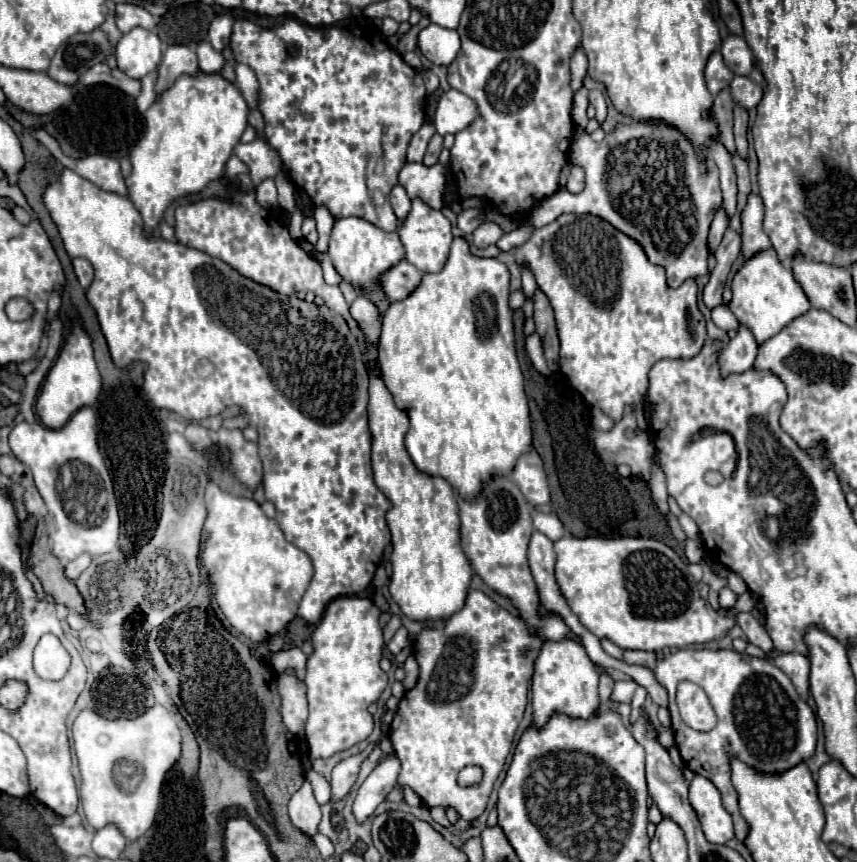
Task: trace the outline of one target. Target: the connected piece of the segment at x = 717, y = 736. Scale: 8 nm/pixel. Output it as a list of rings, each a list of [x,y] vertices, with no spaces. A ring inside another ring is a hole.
[[[683,648],[683,650],[675,650],[669,656],[665,656],[663,660],[657,662],[655,668],[655,678],[667,688],[669,692],[669,712],[671,712],[671,722],[673,722],[673,734],[675,734],[675,744],[683,756],[683,762],[687,768],[691,768],[695,774],[699,772],[701,776],[709,778],[721,792],[723,796],[723,804],[725,808],[731,812],[733,822],[735,822],[735,836],[739,840],[743,840],[747,836],[747,824],[739,814],[737,808],[737,794],[731,786],[731,776],[729,776],[729,756],[739,756],[739,760],[751,764],[757,770],[763,772],[783,772],[803,760],[807,760],[817,744],[817,718],[813,708],[797,694],[793,682],[789,680],[789,676],[777,668],[771,660],[767,658],[755,658],[751,656],[751,660],[747,660],[745,654],[739,654],[735,650],[711,650],[711,648]],[[689,680],[699,684],[705,694],[709,696],[709,702],[717,714],[717,724],[713,730],[709,732],[699,732],[693,730],[691,726],[687,726],[677,710],[677,702],[675,702],[675,694],[677,694],[677,686],[679,682]]]

